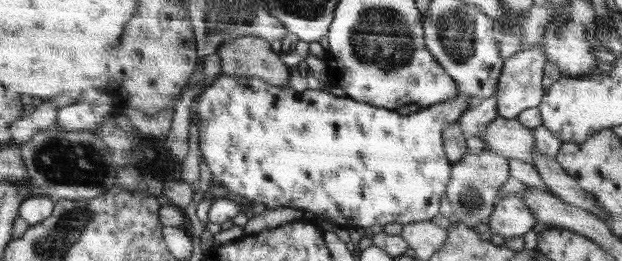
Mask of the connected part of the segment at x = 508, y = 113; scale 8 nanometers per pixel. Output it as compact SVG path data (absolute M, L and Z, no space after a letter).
M537 48L519 52L504 62L500 77L498 78L498 90L496 92L498 117L516 119L526 108L539 106L545 94L542 85L545 64L545 56Z

